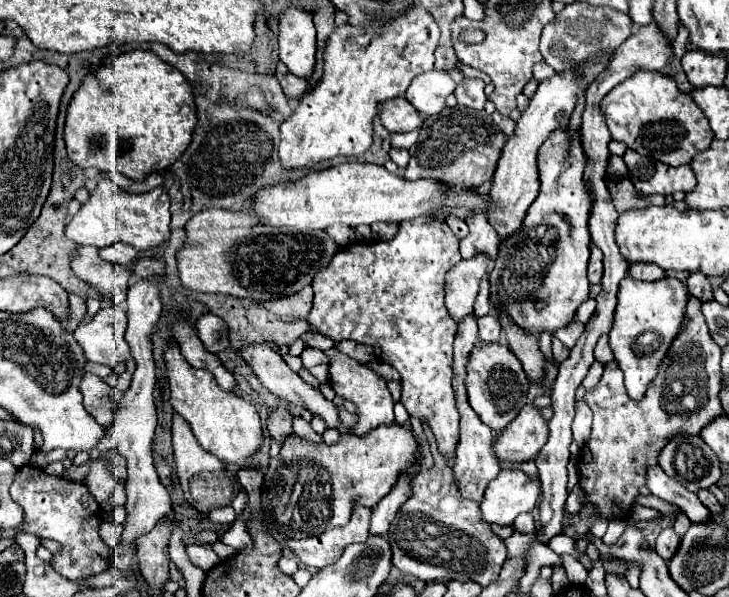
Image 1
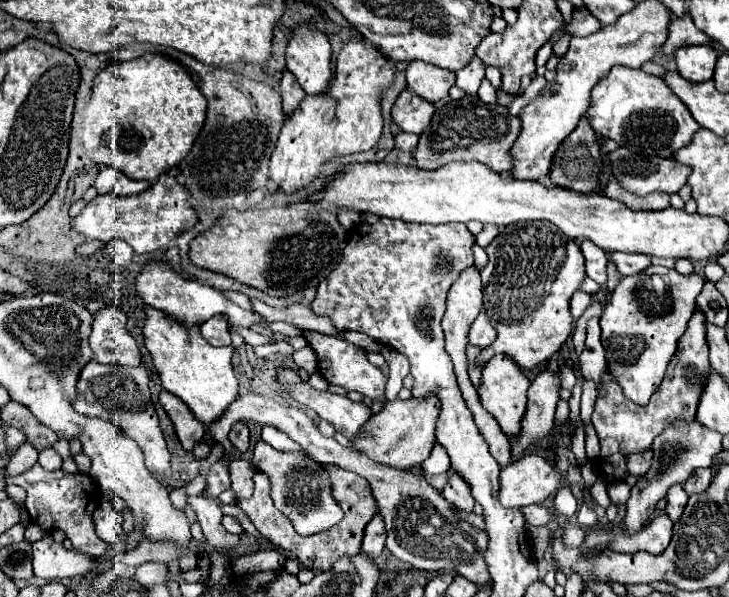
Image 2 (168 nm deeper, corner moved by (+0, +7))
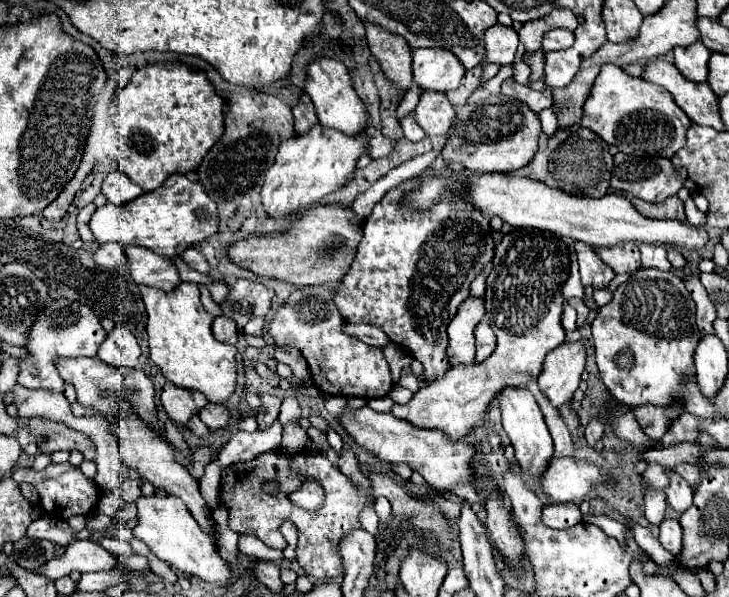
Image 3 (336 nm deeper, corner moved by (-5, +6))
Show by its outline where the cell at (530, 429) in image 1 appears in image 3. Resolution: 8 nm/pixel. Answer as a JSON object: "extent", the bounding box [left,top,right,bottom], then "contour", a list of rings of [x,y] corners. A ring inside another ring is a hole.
{"extent":[539,339,587,407],"contour":[[[583,339],[575,343],[565,341],[545,357],[543,371],[539,375],[539,387],[555,407],[569,401],[579,387],[587,359],[585,349],[587,345]]]}

